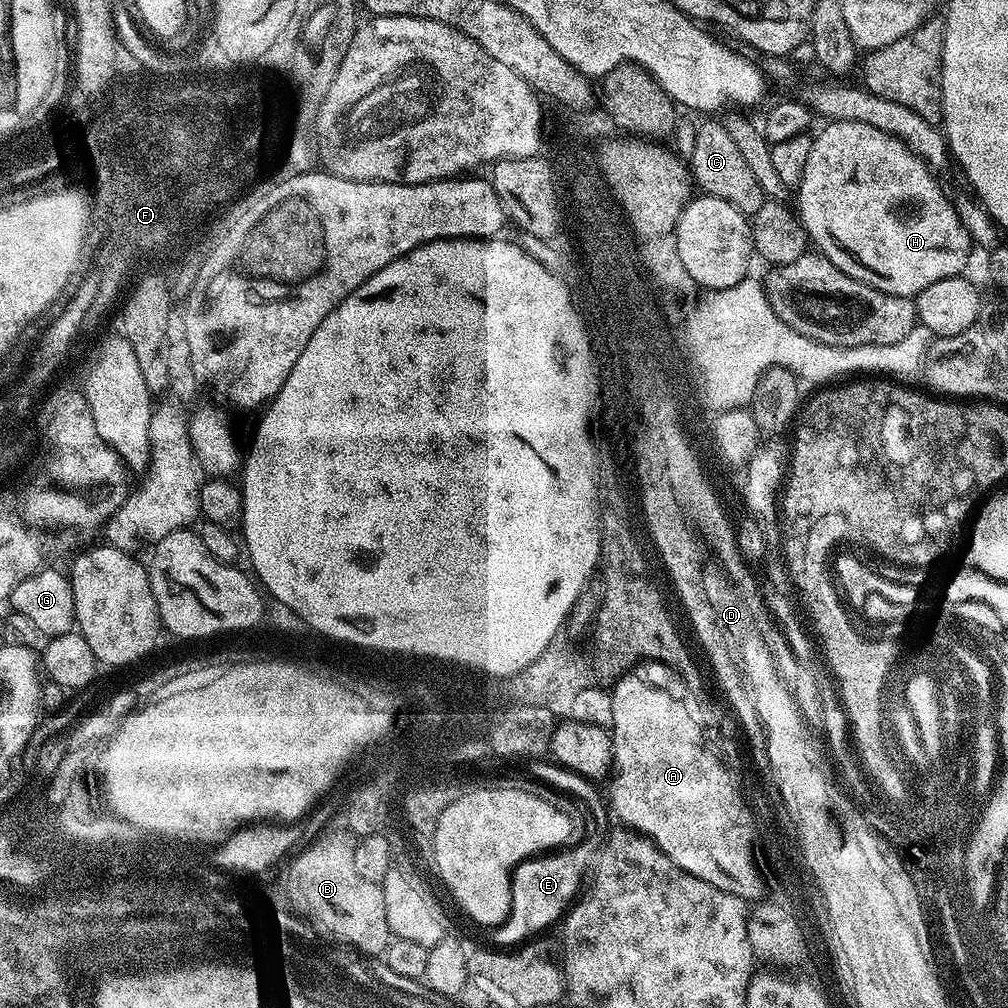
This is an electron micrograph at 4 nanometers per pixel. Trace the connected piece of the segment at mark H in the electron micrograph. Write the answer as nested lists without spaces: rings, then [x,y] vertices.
[[[834,120],[823,126],[825,128],[820,133],[815,133],[810,158],[806,161],[806,174],[802,174],[802,182],[798,188],[798,200],[800,196],[798,215],[805,232],[808,233],[809,241],[827,260],[834,262],[834,266],[838,266],[838,270],[850,274],[850,278],[858,278],[858,282],[866,282],[866,286],[874,286],[874,290],[882,290],[886,294],[914,298],[922,290],[926,290],[926,286],[934,286],[934,282],[942,282],[942,278],[961,275],[965,271],[963,268],[968,264],[968,255],[974,252],[974,245],[966,226],[962,226],[962,222],[958,218],[956,207],[953,206],[947,195],[944,197],[939,182],[932,177],[933,169],[923,160],[918,159],[901,140],[878,130],[878,126],[866,126],[866,122],[857,120]]]

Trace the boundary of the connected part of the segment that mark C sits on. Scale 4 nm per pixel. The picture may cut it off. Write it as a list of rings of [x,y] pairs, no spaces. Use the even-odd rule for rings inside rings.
[[[708,118],[696,132],[696,141],[692,144],[692,160],[690,159],[691,179],[698,185],[699,191],[709,196],[717,196],[730,206],[745,214],[762,210],[766,199],[762,186],[754,178],[753,171],[746,166],[742,153],[735,145],[734,139],[727,132],[725,125],[716,118]]]

